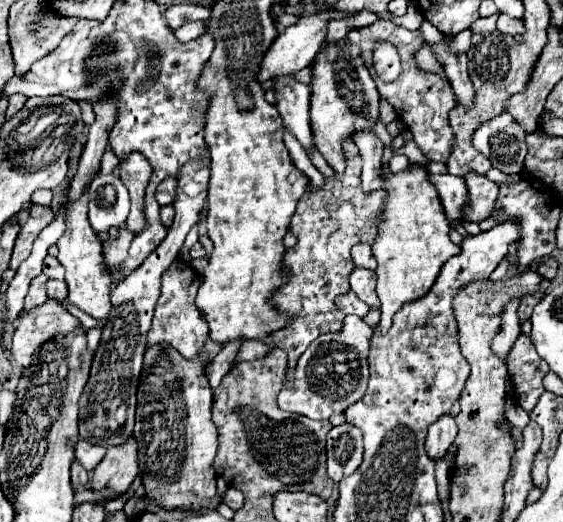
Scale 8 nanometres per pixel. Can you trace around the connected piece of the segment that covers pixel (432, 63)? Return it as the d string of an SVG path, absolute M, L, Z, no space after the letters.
M426 43L426 45L422 45L422 49L416 53L416 61L418 61L420 69L424 69L424 71L432 71L432 73L438 73L438 75L446 77L446 75L444 75L442 65L440 65L440 63L436 61L436 57L432 55L432 51L430 51L430 45L428 45L428 43Z

